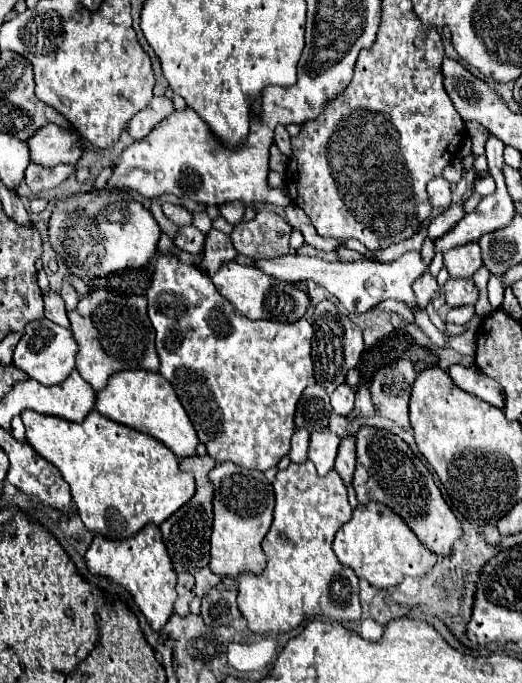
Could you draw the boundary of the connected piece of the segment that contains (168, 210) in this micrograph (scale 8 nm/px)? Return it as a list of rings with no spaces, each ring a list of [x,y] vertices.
[[[165,202],[165,204],[163,204],[163,212],[165,212],[165,216],[167,216],[169,220],[173,220],[173,224],[177,224],[177,226],[181,226],[181,224],[191,224],[191,220],[193,220],[193,214],[191,214],[187,208],[177,206],[177,204],[171,204],[171,202]]]

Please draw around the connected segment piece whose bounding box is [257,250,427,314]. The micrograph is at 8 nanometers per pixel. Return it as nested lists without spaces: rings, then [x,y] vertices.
[[[405,252],[393,262],[375,262],[375,260],[357,260],[357,262],[325,262],[315,256],[279,256],[273,260],[257,260],[257,266],[279,280],[285,282],[303,282],[303,280],[315,280],[317,284],[325,286],[333,296],[339,298],[339,302],[355,314],[363,314],[373,308],[381,298],[395,298],[405,304],[415,304],[413,288],[411,284],[427,272],[427,264],[421,258],[421,252]]]

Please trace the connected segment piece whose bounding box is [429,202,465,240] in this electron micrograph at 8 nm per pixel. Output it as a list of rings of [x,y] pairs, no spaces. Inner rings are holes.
[[[463,202],[451,204],[449,208],[441,210],[441,212],[439,212],[437,216],[433,216],[431,222],[429,222],[429,236],[431,236],[431,240],[435,240],[435,238],[447,234],[447,232],[455,226],[455,222],[459,222],[463,216],[465,216]]]

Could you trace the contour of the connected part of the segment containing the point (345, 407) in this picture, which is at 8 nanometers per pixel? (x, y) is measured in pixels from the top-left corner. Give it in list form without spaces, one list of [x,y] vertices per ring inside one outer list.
[[[347,384],[337,386],[331,394],[331,406],[341,416],[347,416],[353,410],[353,400],[355,400],[355,392]]]

